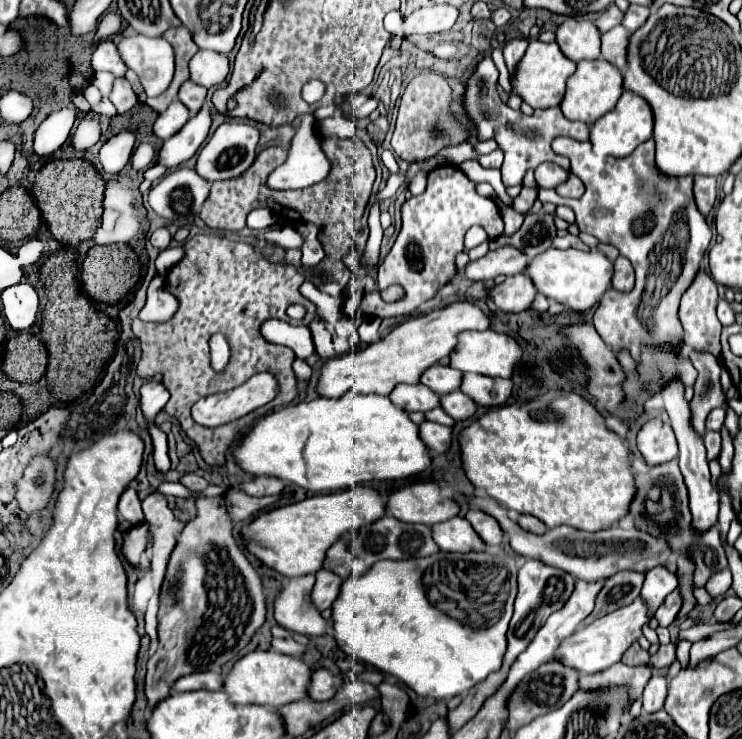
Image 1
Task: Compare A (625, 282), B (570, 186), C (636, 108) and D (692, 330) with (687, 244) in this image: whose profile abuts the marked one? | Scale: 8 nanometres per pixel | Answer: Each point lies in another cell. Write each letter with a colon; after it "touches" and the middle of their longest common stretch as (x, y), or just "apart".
A: touches (634, 274)
B: touches (572, 197)
C: touches (615, 156)
D: touches (679, 306)

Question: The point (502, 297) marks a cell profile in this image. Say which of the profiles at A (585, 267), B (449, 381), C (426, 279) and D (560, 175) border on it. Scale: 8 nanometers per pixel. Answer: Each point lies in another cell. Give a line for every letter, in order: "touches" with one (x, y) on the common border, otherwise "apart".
A: touches (532, 281)
B: apart
C: apart
D: apart

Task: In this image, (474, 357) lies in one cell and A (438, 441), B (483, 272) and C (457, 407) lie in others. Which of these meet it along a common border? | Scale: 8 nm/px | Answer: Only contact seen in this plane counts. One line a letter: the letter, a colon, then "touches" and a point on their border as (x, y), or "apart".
A: apart
B: apart
C: apart

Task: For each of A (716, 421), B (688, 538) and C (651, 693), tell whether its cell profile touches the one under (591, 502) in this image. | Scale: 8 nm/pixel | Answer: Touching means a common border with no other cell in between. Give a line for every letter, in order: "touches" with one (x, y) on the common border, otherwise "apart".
A: apart
B: touches (633, 496)
C: apart

